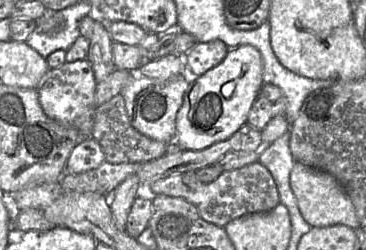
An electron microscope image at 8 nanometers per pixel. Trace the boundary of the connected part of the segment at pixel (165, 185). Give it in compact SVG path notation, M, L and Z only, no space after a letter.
M258 161L237 169L223 171L219 177L209 183L200 182L195 171L190 171L156 180L150 184L150 189L155 195L164 194L186 199L197 207L204 220L221 227L243 215L269 211L280 203L273 176Z

